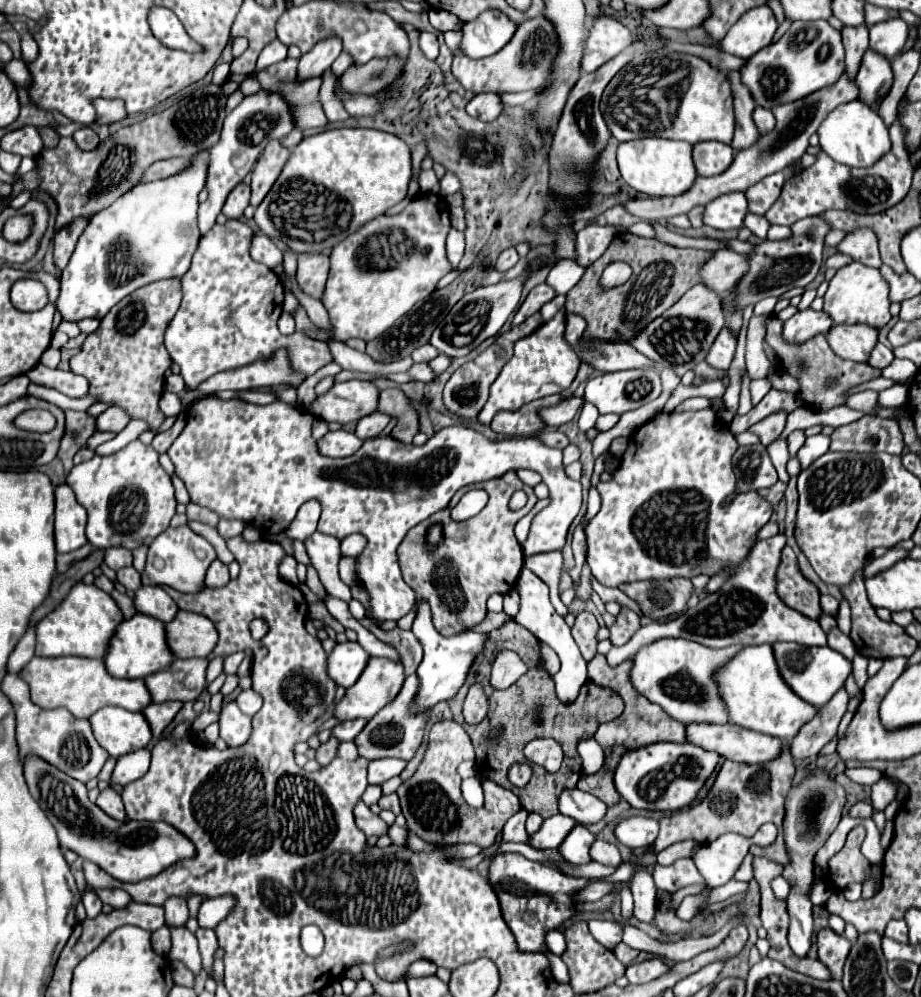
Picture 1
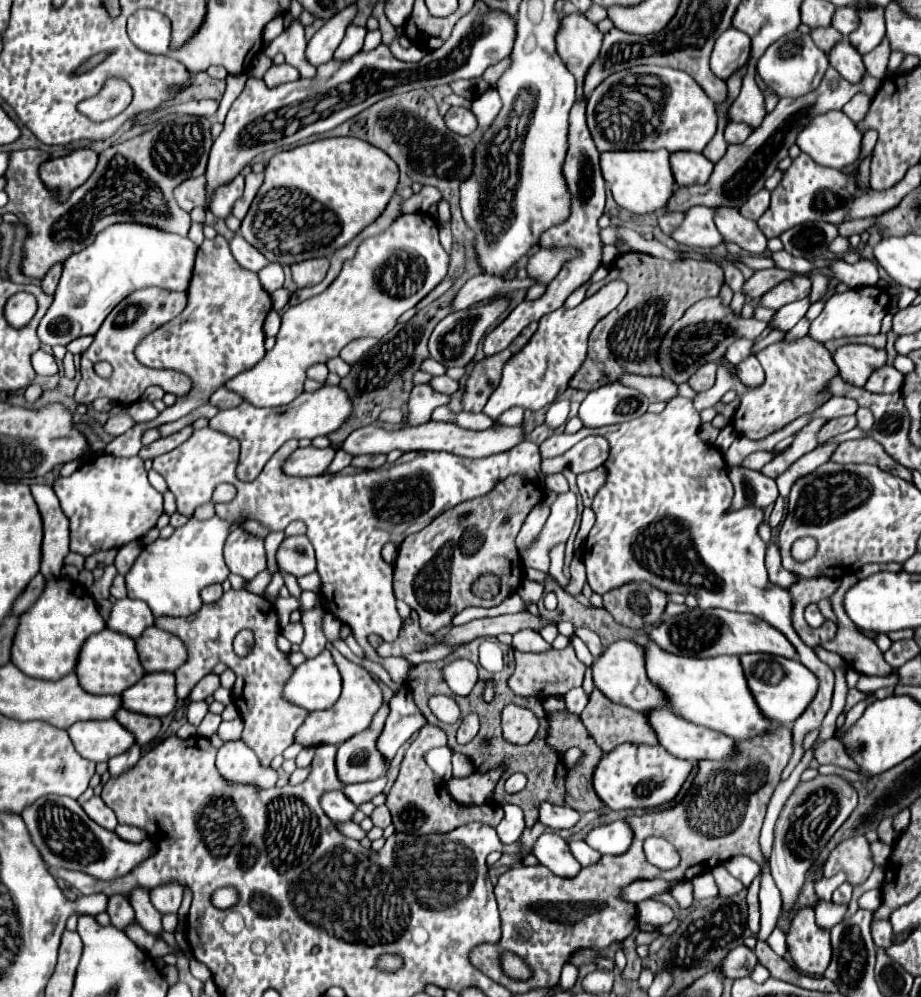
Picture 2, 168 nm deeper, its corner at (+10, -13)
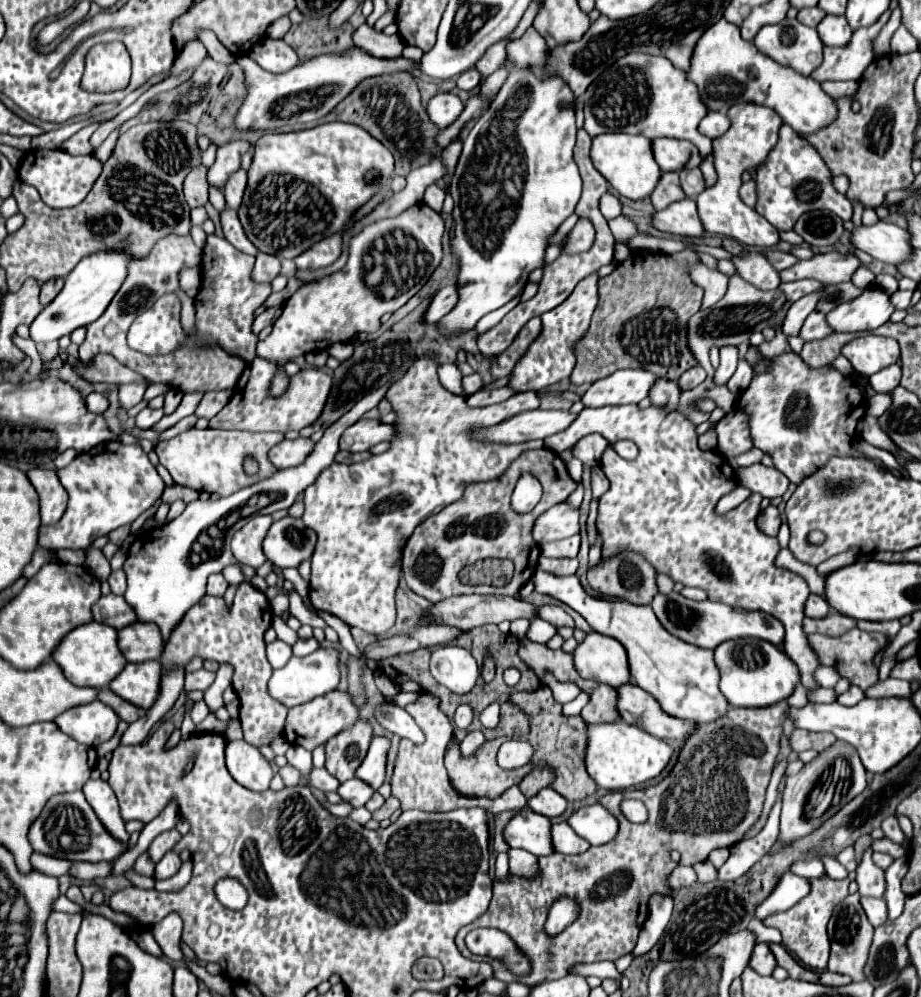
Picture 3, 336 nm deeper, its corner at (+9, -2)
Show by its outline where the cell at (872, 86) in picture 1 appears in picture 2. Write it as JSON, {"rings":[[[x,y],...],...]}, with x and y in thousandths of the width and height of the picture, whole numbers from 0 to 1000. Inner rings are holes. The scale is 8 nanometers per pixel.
{"rings":[[[920,39],[911,41],[909,47],[904,47],[900,51],[900,63],[902,63],[902,67],[907,67],[924,83],[935,81],[935,77],[939,75],[935,55],[924,47],[924,43]]]}

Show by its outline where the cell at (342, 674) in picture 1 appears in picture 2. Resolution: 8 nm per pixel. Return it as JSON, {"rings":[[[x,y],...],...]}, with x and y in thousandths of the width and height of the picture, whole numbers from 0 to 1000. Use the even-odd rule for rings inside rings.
{"rings":[[[353,651],[340,661],[333,661],[309,683],[305,699],[331,713],[357,711],[370,697],[370,675]]]}

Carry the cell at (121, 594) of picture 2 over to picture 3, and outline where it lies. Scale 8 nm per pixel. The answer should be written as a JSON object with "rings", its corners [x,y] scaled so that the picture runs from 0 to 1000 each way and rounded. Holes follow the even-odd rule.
{"rings":[[[124,572],[117,578],[117,586],[119,586],[124,596],[135,596],[137,594],[137,576],[135,576],[135,572]]]}

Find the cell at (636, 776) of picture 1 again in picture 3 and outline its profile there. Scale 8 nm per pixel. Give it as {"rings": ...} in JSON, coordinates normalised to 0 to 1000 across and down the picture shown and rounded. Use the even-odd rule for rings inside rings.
{"rings":[[[675,722],[667,726],[638,726],[636,770],[643,782],[660,794],[688,790],[693,786],[714,780],[719,772],[725,768],[730,758],[732,758],[732,750],[727,746]]]}

